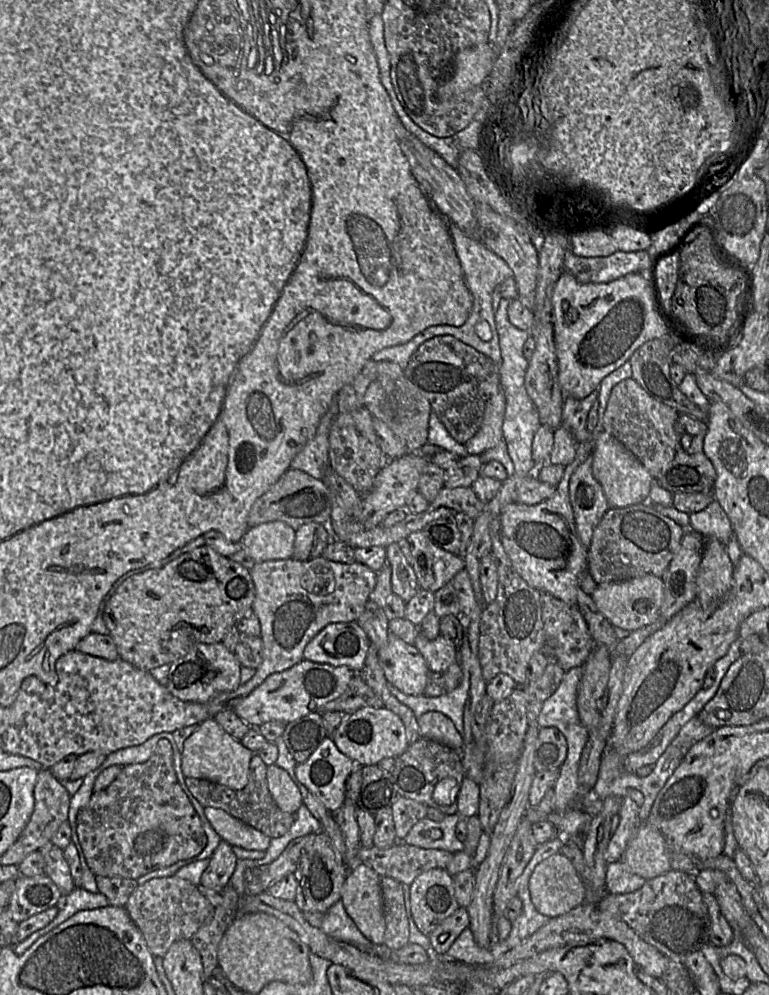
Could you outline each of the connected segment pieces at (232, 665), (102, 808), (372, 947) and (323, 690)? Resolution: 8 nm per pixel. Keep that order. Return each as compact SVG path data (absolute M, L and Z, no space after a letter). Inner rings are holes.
M194 643L187 654L169 665L163 686L182 701L202 703L241 684L242 665L223 643Z
M160 739L157 743L152 756L143 763L128 764L123 766L123 769L116 779L105 789L94 792L88 803L79 809L75 820L75 829L78 838L78 843L83 852L85 861L92 872L97 876L104 877L123 877L137 879L149 872L159 870L170 866L180 860L185 860L194 857L202 852L207 844L207 836L204 831L201 819L192 805L189 797L181 787L175 770L172 765L173 746L167 739Z
M342 901L336 902L324 913L320 928L333 939L355 946L363 952L374 955L387 955L392 952L383 944L373 944L359 931L355 922L347 914Z
M303 659L291 668L269 675L246 697L238 701L232 710L247 724L259 727L270 721L291 722L310 713L317 712L326 703L338 698L347 688L356 673L346 666L332 666Z

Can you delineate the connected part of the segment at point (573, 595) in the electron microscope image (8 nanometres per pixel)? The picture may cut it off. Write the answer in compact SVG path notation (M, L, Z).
M595 442L577 444L574 461L564 467L564 475L555 487L554 495L538 504L526 505L517 502L507 504L499 513L500 535L503 547L516 572L533 588L550 593L568 604L577 604L577 591L581 575L588 569L588 549L577 536L574 512L569 498L569 480L576 468L593 454Z

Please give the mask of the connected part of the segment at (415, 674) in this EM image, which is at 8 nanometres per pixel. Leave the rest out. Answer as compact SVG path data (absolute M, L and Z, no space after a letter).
M389 632L387 644L378 650L378 659L391 685L408 695L423 695L431 671L413 644Z

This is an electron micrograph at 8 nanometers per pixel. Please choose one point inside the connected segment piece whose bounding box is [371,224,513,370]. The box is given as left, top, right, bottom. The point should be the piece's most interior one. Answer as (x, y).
(483, 270)

